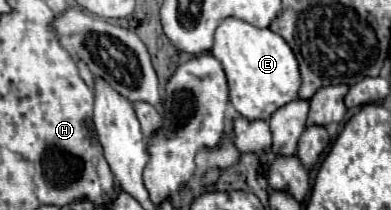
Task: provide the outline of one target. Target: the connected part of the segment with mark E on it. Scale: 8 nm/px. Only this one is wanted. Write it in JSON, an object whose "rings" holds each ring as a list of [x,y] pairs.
{"rings":[[[228,17],[224,19],[214,35],[214,47],[210,51],[224,67],[230,87],[230,101],[234,109],[254,119],[268,119],[280,105],[298,97],[300,69],[290,45],[270,29],[258,29],[246,21]]]}

